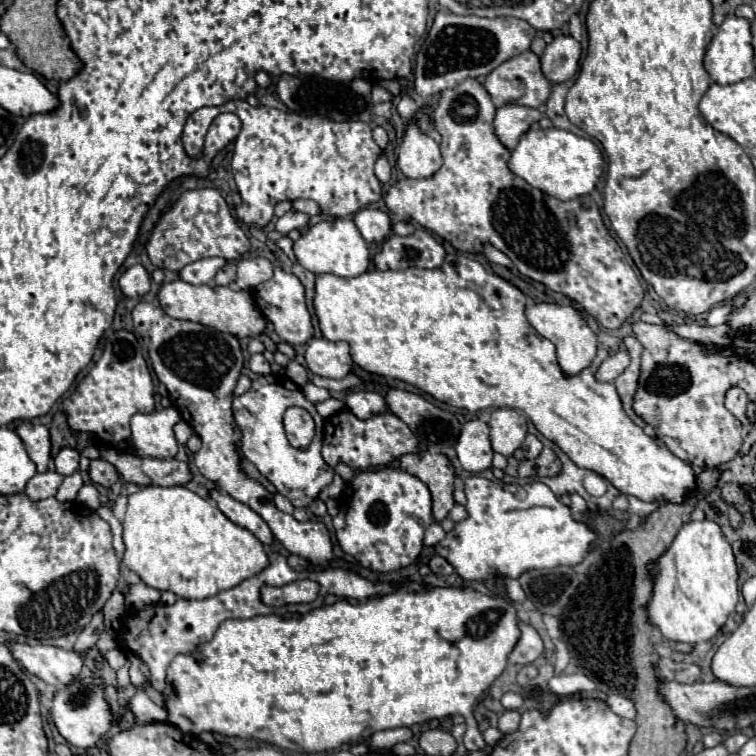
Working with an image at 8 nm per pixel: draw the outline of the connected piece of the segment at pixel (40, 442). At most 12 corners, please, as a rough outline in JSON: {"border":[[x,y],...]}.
{"border":[[24,421],[18,437],[38,471],[48,471],[50,433],[40,423]]}

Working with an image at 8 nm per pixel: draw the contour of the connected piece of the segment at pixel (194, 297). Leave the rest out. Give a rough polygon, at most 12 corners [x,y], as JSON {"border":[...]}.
{"border":[[164,283],[160,307],[216,331],[256,337],[266,317],[252,293]]}

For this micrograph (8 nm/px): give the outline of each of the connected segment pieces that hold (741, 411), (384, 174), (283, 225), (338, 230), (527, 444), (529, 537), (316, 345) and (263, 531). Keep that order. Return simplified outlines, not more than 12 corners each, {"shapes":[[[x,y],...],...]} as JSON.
{"shapes":[[[740,387],[726,391],[726,409],[746,417],[748,395]],[[386,155],[376,161],[376,177],[386,183],[390,165]],[[288,211],[276,221],[276,231],[288,235],[308,225],[308,215]],[[352,219],[312,225],[294,243],[314,275],[358,277],[370,251]],[[536,435],[524,441],[526,459],[536,459],[542,453],[542,443]],[[468,477],[436,545],[466,581],[578,565],[596,537],[544,483]],[[312,339],[304,355],[308,369],[330,379],[352,371],[346,341]],[[210,491],[228,519],[252,531],[264,545],[274,537],[266,521],[226,493]]]}

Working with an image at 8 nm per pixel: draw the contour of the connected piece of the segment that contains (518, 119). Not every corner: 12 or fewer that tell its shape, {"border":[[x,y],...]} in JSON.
{"border":[[522,105],[500,107],[494,119],[498,139],[512,151],[518,139],[542,119]]}

